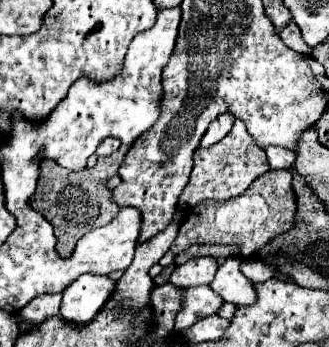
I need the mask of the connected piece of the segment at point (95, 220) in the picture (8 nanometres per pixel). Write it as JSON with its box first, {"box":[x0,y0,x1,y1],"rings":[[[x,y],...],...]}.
{"box":[31,151,125,257],"rings":[[[115,151],[113,155],[99,157],[97,165],[93,169],[85,167],[81,171],[67,171],[59,167],[55,161],[47,159],[41,165],[41,177],[37,185],[35,197],[31,197],[31,207],[39,211],[55,229],[57,237],[57,253],[61,257],[69,257],[75,249],[75,243],[89,233],[93,227],[103,227],[113,221],[113,217],[119,213],[117,203],[111,197],[111,191],[107,189],[107,179],[117,173],[117,169],[123,163],[125,153]]]}

